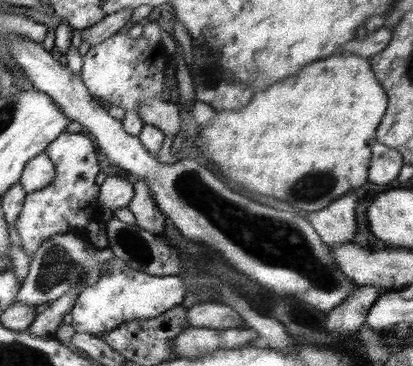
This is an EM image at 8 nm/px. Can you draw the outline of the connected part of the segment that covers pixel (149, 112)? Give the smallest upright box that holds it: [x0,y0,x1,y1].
[137,99,181,137]

